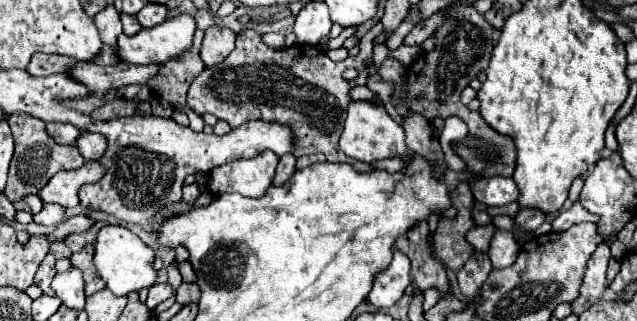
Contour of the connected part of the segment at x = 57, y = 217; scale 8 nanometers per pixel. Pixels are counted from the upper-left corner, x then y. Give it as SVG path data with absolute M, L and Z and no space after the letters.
M47 204L39 214L33 216L33 220L45 226L57 226L65 220L65 208L61 204Z

